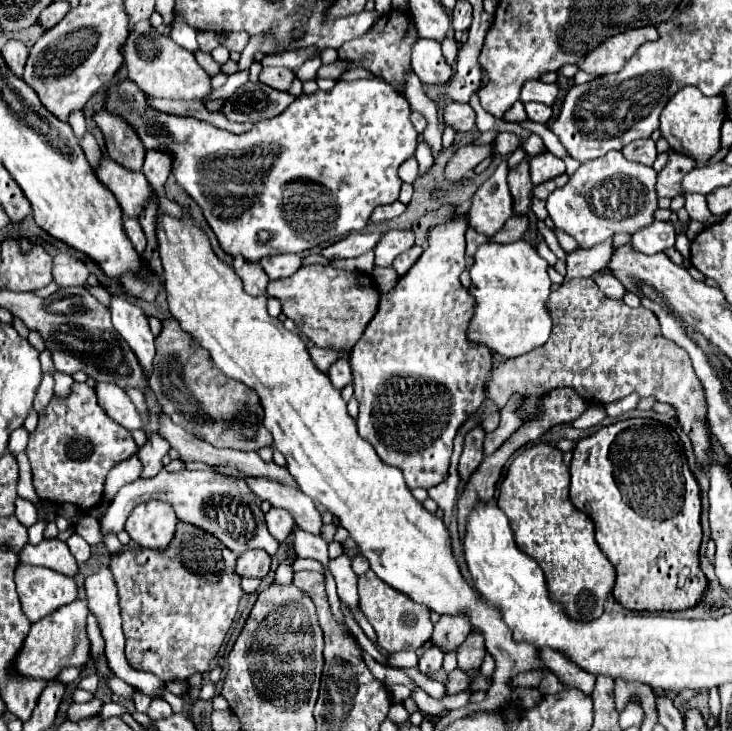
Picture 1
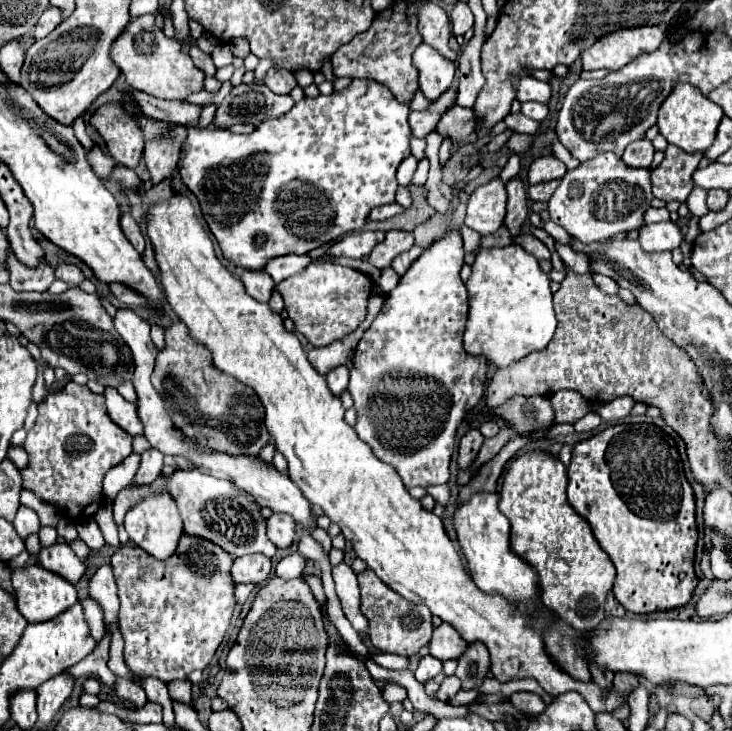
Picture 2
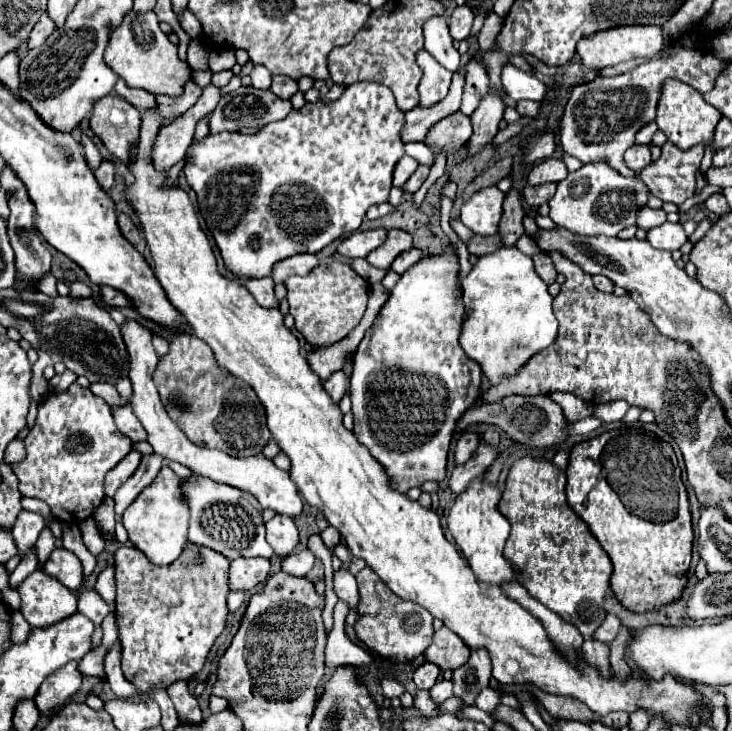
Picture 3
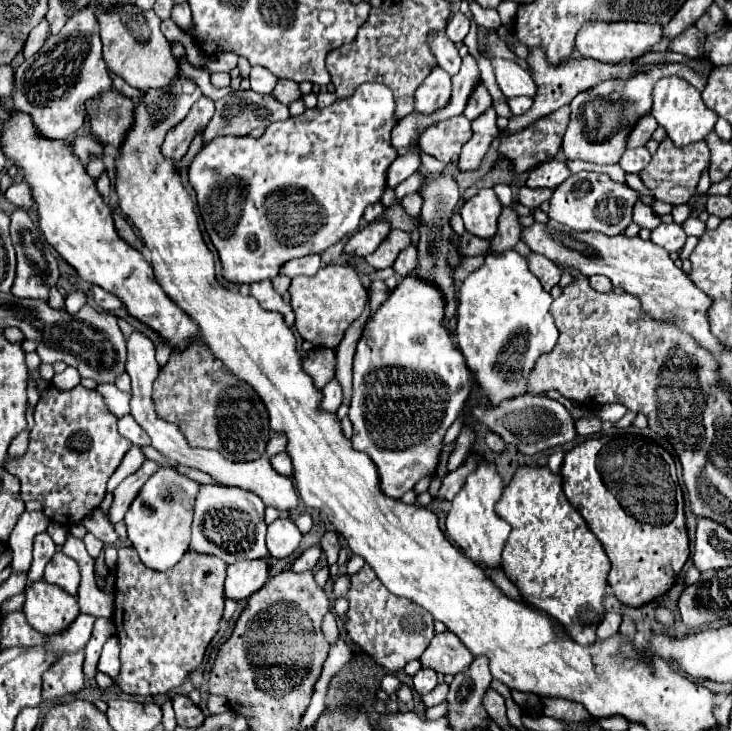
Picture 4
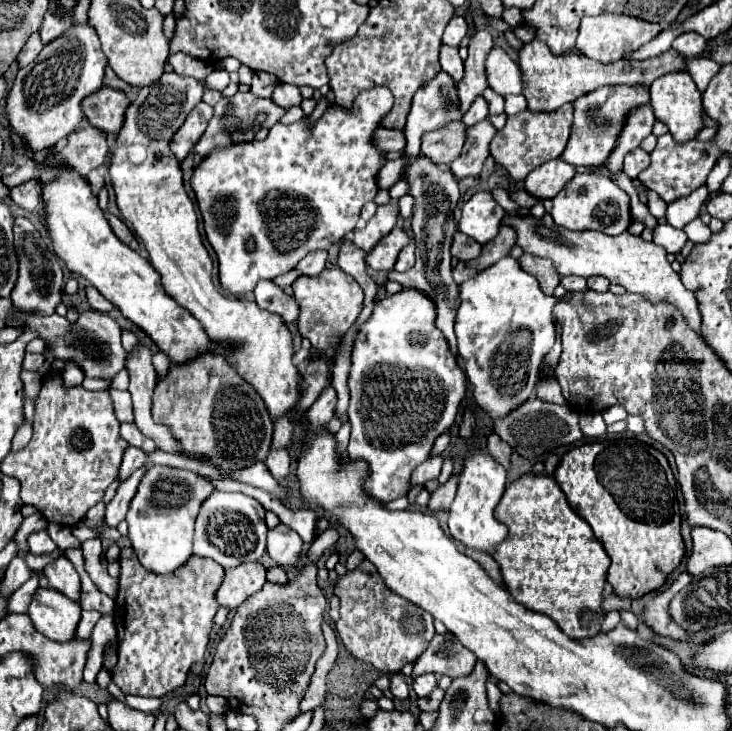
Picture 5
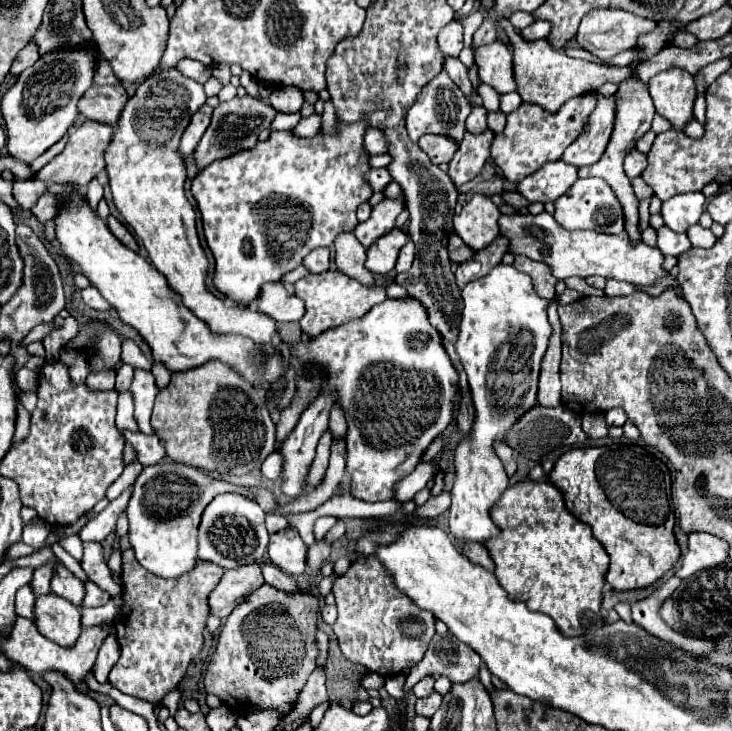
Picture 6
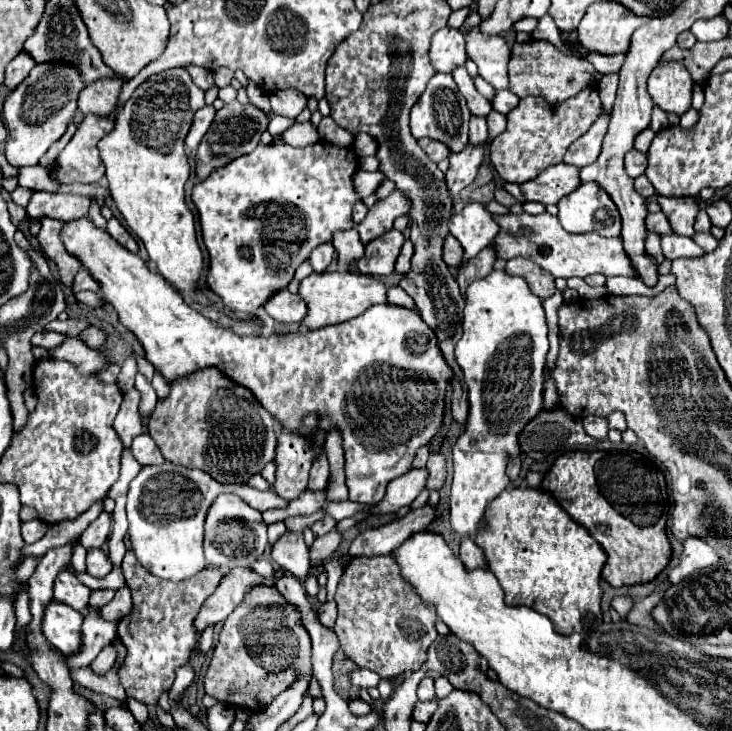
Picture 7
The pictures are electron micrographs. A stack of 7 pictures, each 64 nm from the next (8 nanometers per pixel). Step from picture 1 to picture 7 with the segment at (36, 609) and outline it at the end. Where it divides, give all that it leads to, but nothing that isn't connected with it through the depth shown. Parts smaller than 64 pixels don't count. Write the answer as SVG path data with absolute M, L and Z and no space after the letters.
M52 600L44 608L42 616L42 634L46 640L62 650L62 654L74 654L78 650L78 642L82 638L80 634L80 624L82 624L82 614L78 610L72 610L64 602Z

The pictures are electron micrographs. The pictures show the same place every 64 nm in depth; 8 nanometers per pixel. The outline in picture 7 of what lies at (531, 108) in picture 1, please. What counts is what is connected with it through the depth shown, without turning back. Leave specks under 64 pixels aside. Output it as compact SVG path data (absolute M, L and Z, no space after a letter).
M498 90L496 96L494 96L494 100L492 100L492 108L498 110L498 112L502 112L502 114L508 114L510 110L514 110L518 106L518 102L520 102L520 98L514 92L510 92L510 90Z

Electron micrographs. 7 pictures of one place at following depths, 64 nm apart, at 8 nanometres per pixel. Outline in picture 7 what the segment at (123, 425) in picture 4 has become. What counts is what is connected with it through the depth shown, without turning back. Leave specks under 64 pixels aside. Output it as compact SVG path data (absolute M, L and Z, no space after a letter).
M140 434L132 440L132 454L142 466L152 466L152 464L164 462L164 456L158 450L158 444L150 438L150 434Z

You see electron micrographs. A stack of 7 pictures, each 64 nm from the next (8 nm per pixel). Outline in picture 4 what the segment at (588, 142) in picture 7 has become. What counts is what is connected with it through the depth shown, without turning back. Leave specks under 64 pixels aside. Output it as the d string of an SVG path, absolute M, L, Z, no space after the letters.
M664 64L654 66L646 72L638 72L632 78L614 78L604 80L596 84L590 90L580 92L570 102L570 122L562 140L562 152L568 160L584 160L594 164L618 164L622 154L626 152L628 136L636 122L652 112L652 90L654 84L664 76L680 76L686 82L690 82L694 88L704 90L708 86L708 78L714 70L714 64L706 64L702 72L696 72L694 68L686 64Z

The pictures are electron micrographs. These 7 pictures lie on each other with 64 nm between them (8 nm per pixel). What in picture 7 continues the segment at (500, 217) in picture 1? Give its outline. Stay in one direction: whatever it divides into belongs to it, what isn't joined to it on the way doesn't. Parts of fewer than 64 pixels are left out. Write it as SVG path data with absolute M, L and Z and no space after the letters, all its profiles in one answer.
M480 202L466 204L464 210L450 220L450 232L464 246L464 260L474 258L482 248L490 246L498 230L500 226L494 222L494 216Z

